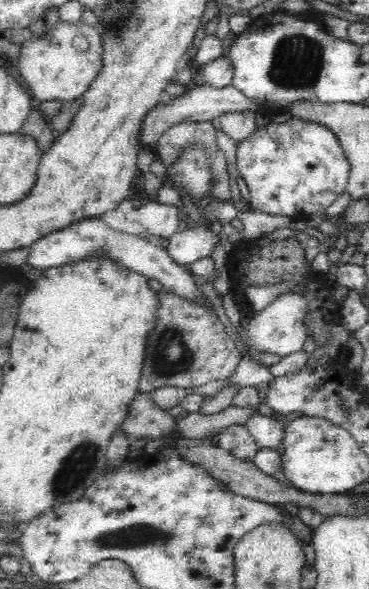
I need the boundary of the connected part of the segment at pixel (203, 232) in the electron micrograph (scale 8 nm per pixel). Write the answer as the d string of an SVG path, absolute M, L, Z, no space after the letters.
M207 225L200 227L193 230L187 228L168 238L167 254L180 267L185 267L200 258L209 257L213 244L219 241L219 236L215 231L209 230Z

